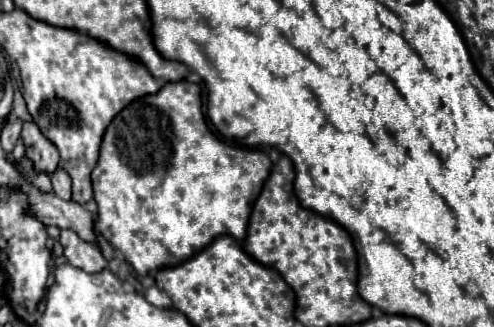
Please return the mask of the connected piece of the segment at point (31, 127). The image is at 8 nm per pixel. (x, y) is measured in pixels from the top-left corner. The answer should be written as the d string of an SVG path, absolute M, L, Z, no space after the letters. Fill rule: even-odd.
M28 121L22 127L22 141L26 149L26 159L32 163L34 173L52 175L58 169L58 149L38 131L38 125Z

